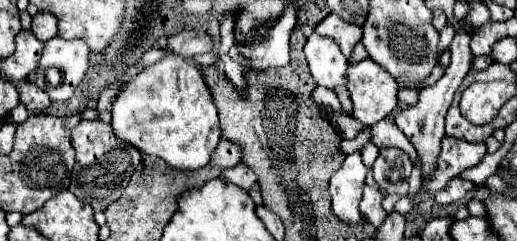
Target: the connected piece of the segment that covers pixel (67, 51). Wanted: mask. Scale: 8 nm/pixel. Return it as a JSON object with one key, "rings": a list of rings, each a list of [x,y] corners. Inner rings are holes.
{"rings":[[[53,37],[45,43],[39,67],[35,71],[35,85],[43,89],[51,101],[65,101],[73,95],[79,81],[87,71],[87,55],[89,47],[83,41],[65,41],[61,37]],[[47,67],[57,67],[63,71],[63,81],[57,87],[47,85],[43,71]]]}

